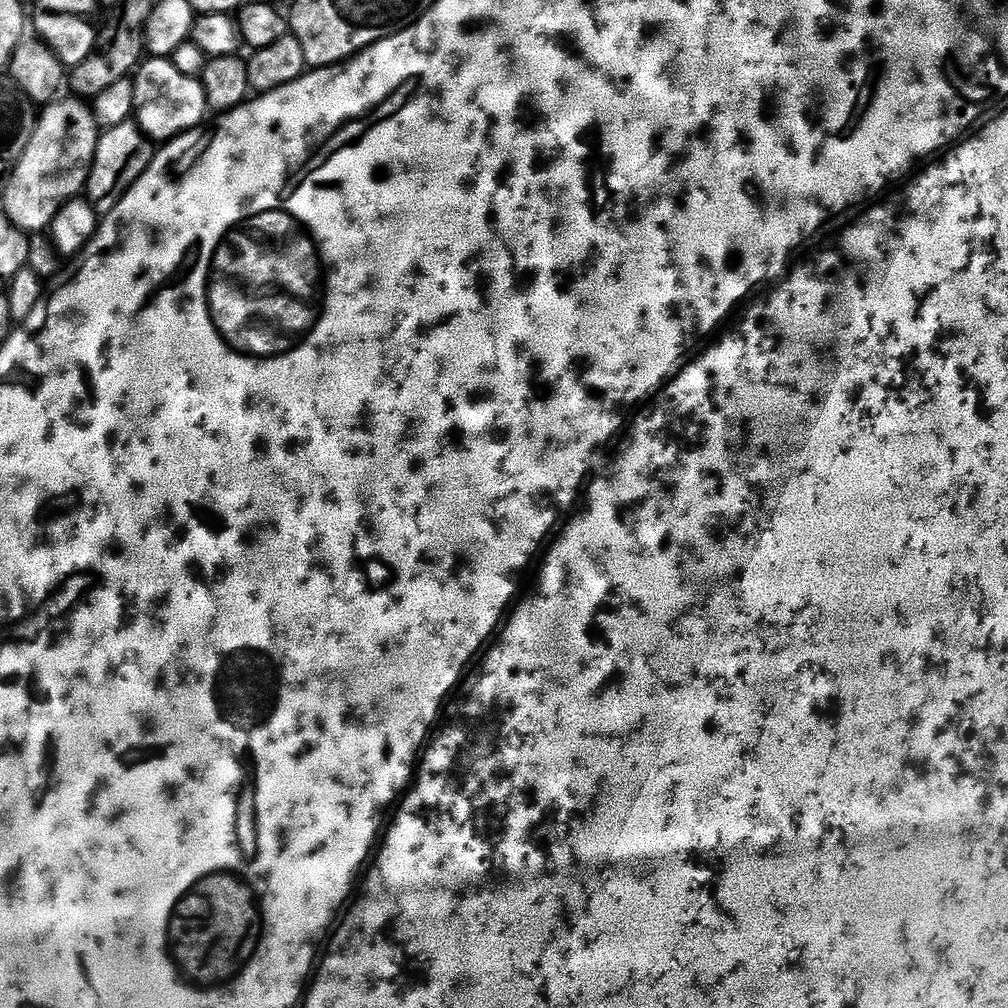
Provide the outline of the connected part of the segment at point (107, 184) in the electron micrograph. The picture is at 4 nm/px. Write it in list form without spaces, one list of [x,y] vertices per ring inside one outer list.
[[[133,121],[123,122],[101,133],[96,143],[95,158],[89,168],[84,199],[98,216],[105,216],[114,208],[128,187],[145,172],[154,155],[152,144],[140,128]]]

